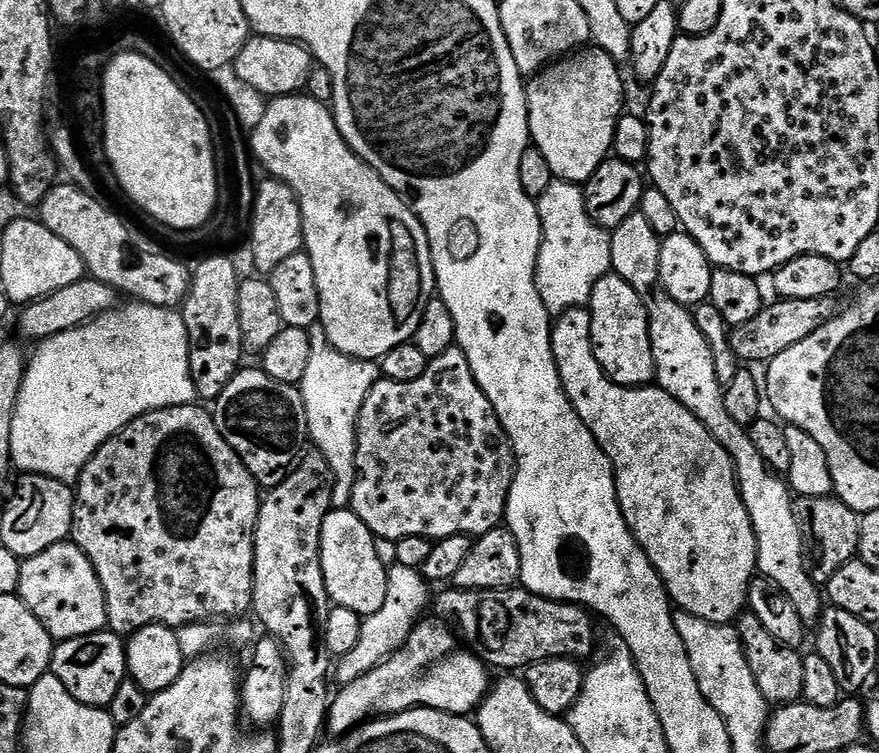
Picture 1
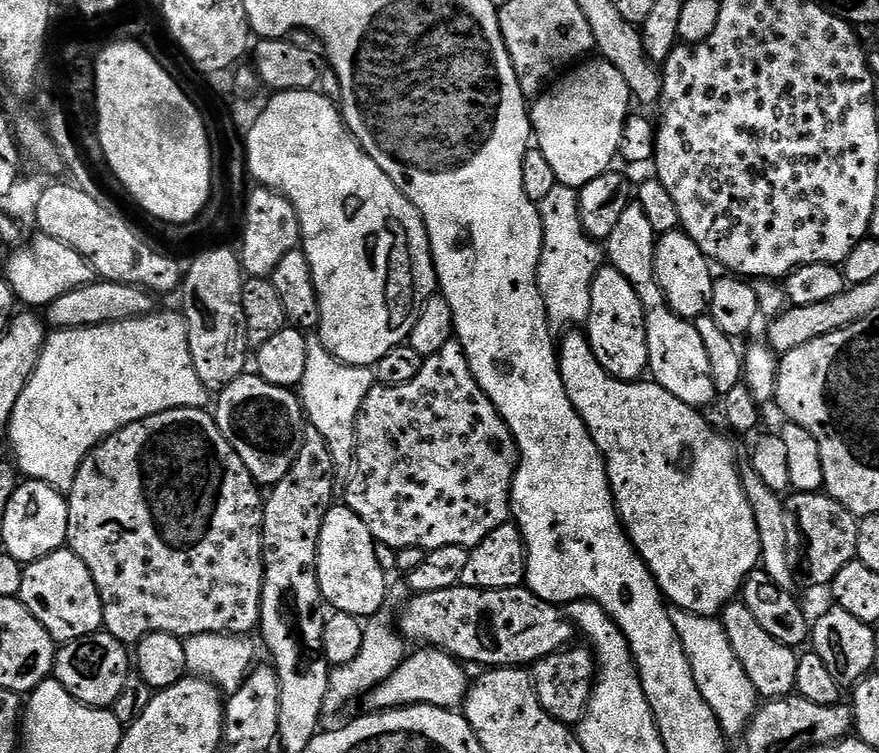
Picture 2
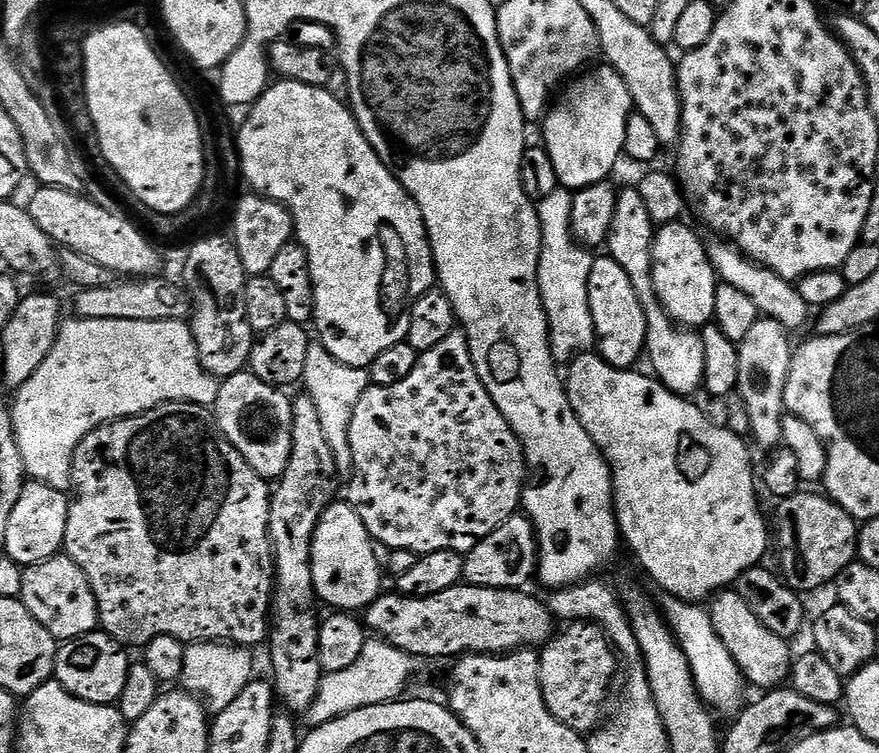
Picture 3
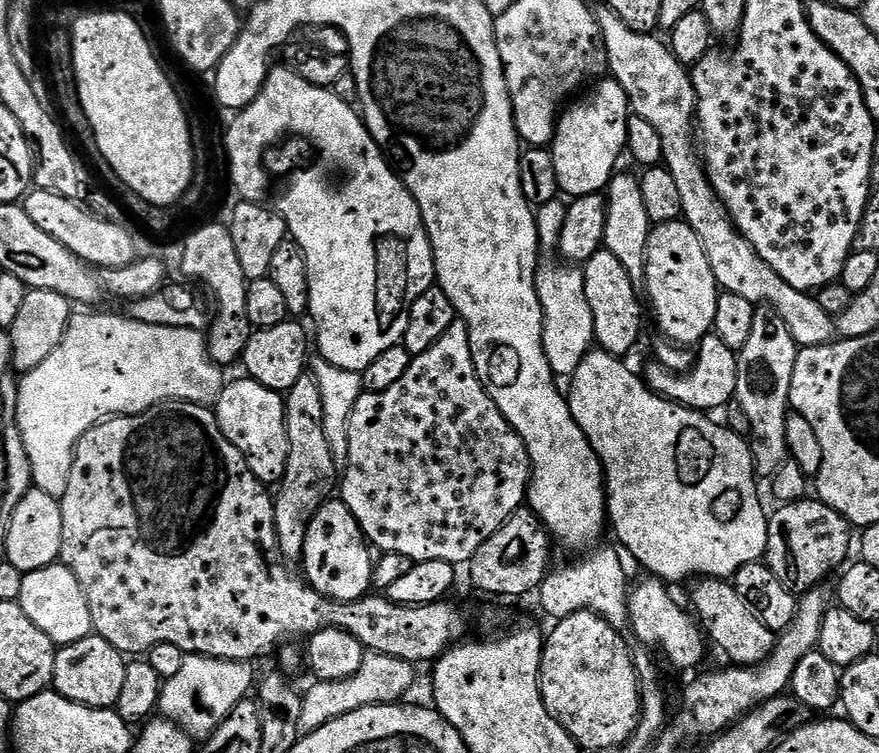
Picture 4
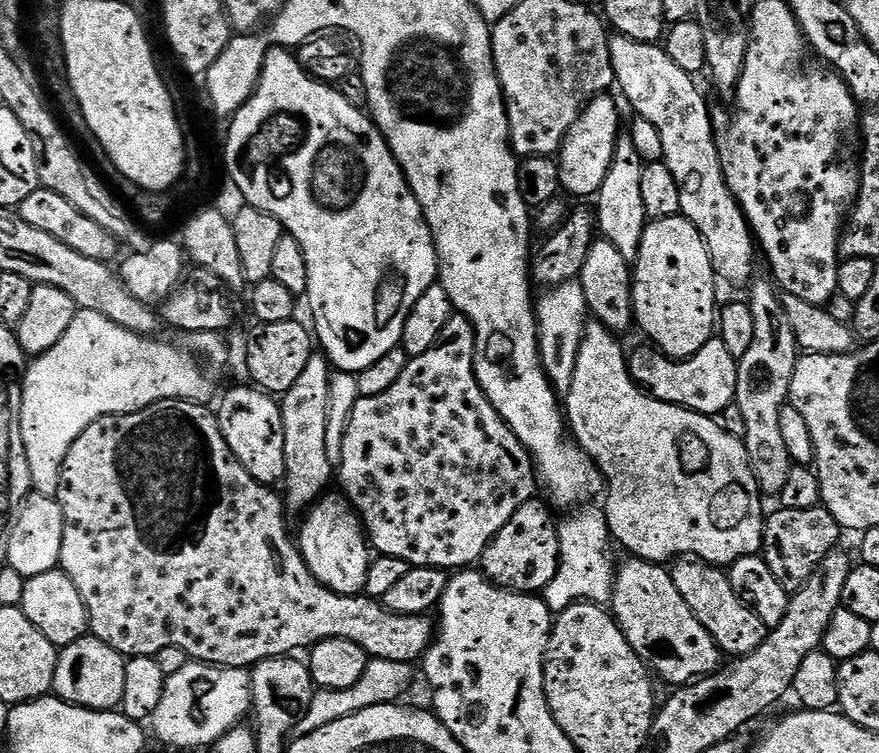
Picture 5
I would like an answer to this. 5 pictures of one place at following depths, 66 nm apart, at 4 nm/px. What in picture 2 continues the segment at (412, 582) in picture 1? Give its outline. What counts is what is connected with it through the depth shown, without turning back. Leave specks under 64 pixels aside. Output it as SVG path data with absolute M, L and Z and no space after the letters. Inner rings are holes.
M381 610L374 616L367 617L362 634L362 646L351 662L335 665L330 671L330 686L326 690L325 713L340 712L347 704L356 699L367 697L368 693L384 682L396 670L406 655L406 641L400 635L399 627L394 623L394 616L388 610Z

